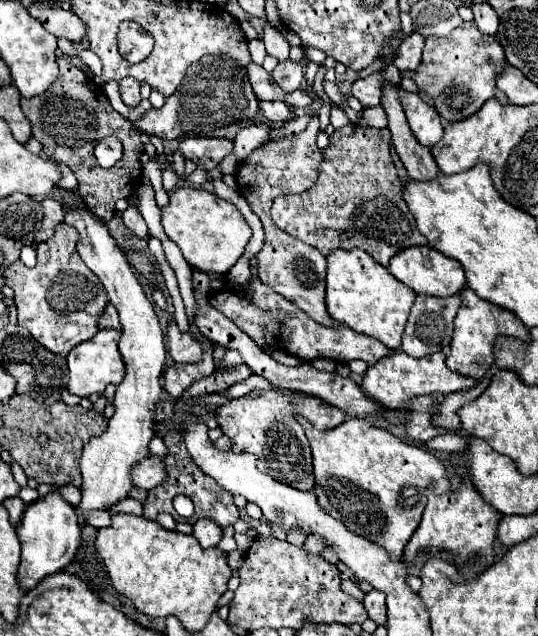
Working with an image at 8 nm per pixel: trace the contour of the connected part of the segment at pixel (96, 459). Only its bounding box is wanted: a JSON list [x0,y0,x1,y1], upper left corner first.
[64,207,166,519]

